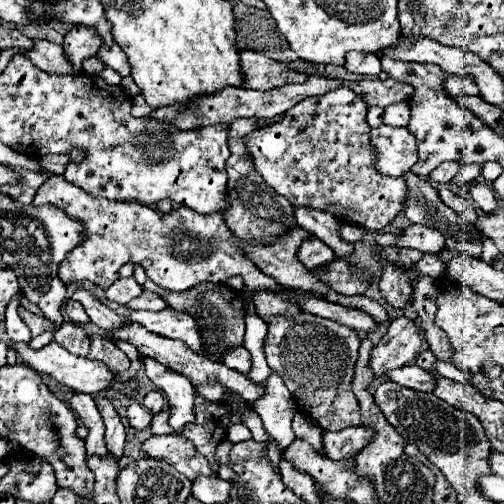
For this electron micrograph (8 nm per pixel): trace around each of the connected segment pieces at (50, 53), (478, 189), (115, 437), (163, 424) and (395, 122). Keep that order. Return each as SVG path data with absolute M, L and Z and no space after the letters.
M36 40L34 50L24 52L36 66L48 74L80 74L82 70L72 70L72 64L64 58L64 48L46 40Z
M472 184L470 186L470 198L484 214L490 214L496 208L496 196L494 190L490 190L488 184Z
M98 398L96 406L104 418L106 424L106 446L108 446L108 454L112 454L114 458L122 458L124 456L124 440L126 440L126 430L120 422L118 412L112 408L112 404L106 398Z
M168 410L156 414L154 420L152 420L152 434L170 434L170 432L174 432L170 428L170 424L168 424L168 418L170 418L170 412Z
M398 102L398 104L386 106L384 116L382 116L382 122L388 126L394 126L394 128L408 126L408 120L410 120L410 104L408 102Z

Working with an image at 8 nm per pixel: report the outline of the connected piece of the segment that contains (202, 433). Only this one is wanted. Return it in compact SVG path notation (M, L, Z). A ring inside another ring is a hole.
M196 394L194 402L194 422L184 426L182 436L188 438L200 454L204 454L216 474L216 446L228 436L228 426L242 422L240 406L234 408L230 402L210 402Z

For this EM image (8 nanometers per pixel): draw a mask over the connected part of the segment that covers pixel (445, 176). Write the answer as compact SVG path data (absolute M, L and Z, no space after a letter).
M444 162L444 164L440 164L436 170L432 170L432 174L428 176L432 182L436 182L436 184L446 184L446 182L450 182L456 174L460 172L460 164L456 164L456 162Z

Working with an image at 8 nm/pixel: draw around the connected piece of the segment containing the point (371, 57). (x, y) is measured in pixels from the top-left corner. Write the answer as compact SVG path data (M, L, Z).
M350 52L346 60L346 70L362 76L378 76L382 72L380 58L376 54L362 54L362 52Z

